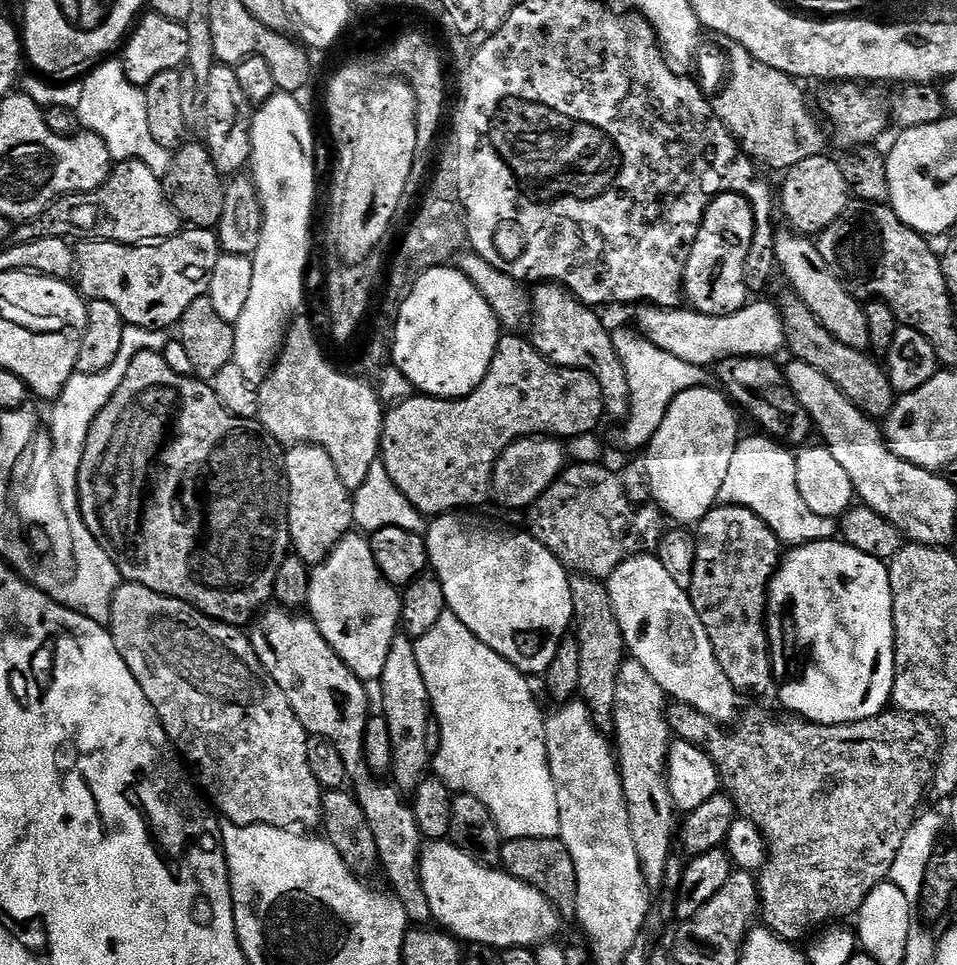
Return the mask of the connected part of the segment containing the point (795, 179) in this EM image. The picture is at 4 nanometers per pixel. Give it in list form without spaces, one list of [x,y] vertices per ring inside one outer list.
[[[825,154],[806,158],[806,162],[798,162],[798,166],[787,169],[783,173],[784,189],[778,192],[778,204],[784,207],[784,216],[788,219],[787,227],[797,234],[819,234],[826,226],[830,226],[844,213],[850,204],[850,193],[846,180],[842,178],[839,163]]]

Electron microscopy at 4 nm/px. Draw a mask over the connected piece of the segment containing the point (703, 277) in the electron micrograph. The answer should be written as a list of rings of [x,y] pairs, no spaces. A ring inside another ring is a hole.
[[[735,191],[713,197],[693,239],[684,272],[683,295],[695,311],[707,316],[729,316],[749,303],[746,258],[754,232],[754,214],[746,197]]]

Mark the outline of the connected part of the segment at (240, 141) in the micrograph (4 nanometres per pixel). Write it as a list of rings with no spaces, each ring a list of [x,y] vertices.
[[[217,63],[210,70],[210,82],[207,83],[207,99],[202,116],[208,119],[208,152],[214,158],[214,166],[221,177],[232,178],[245,171],[252,159],[252,118],[254,108],[248,104],[242,94],[241,83],[235,67]]]

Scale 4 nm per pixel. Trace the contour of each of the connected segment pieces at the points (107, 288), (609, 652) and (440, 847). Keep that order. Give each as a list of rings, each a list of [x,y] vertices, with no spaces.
[[[191,226],[177,232],[169,240],[138,245],[115,244],[109,240],[85,240],[75,245],[74,251],[74,280],[80,295],[88,300],[110,302],[110,306],[122,314],[125,325],[153,330],[168,330],[171,324],[172,327],[179,325],[182,314],[186,314],[186,306],[190,306],[190,302],[199,296],[208,295],[214,266],[218,266],[218,258],[222,255],[220,241],[213,229]]]
[[[574,574],[569,577],[572,592],[572,608],[576,639],[581,655],[581,677],[579,679],[579,697],[592,712],[593,720],[602,730],[611,727],[613,710],[616,708],[615,691],[618,684],[618,672],[626,659],[624,635],[618,626],[614,614],[613,602],[607,585],[590,576]]]
[[[433,840],[423,845],[420,853],[420,881],[426,890],[426,902],[430,902],[432,919],[445,932],[451,932],[457,940],[475,946],[485,944],[487,948],[528,948],[555,941],[560,932],[562,917],[550,901],[536,888],[523,884],[508,872],[496,866],[478,863],[448,840]]]

